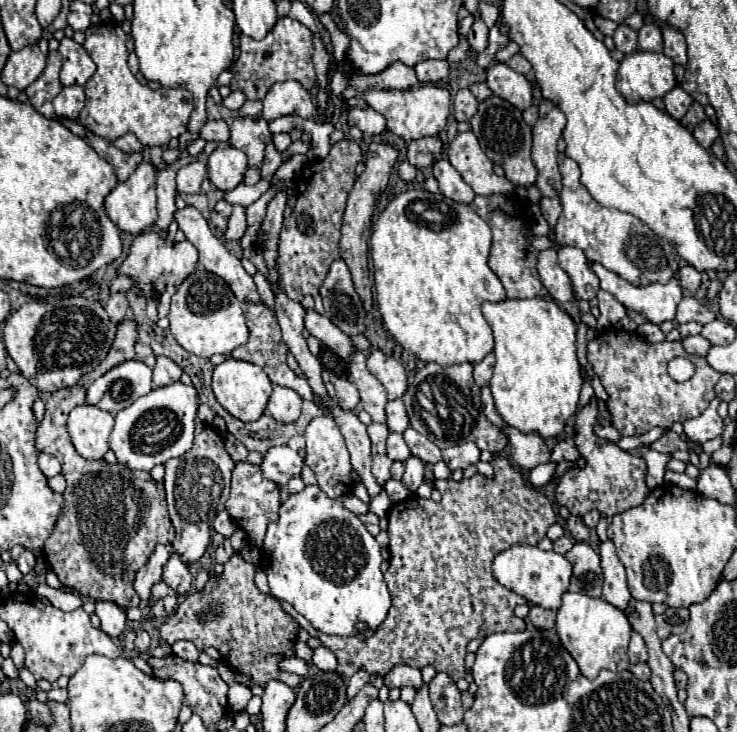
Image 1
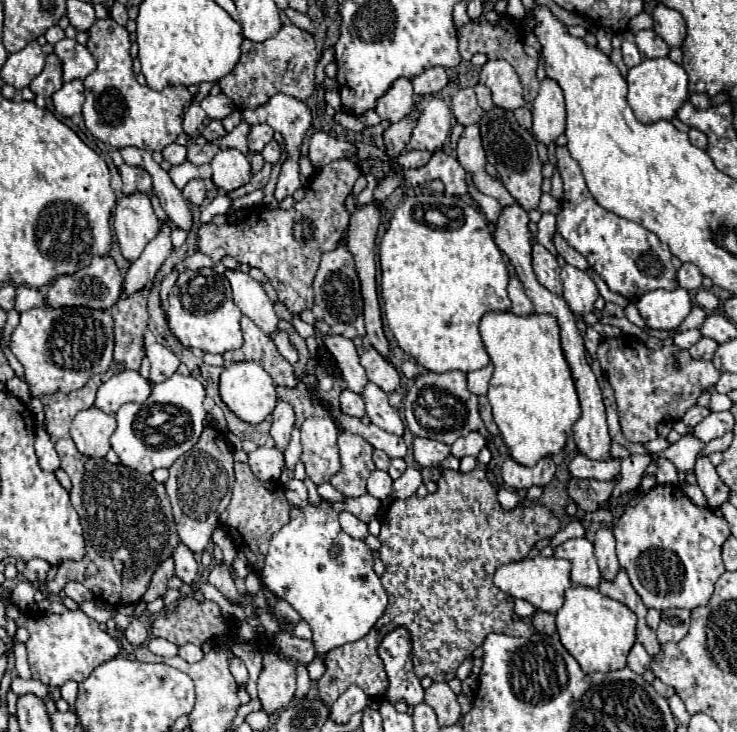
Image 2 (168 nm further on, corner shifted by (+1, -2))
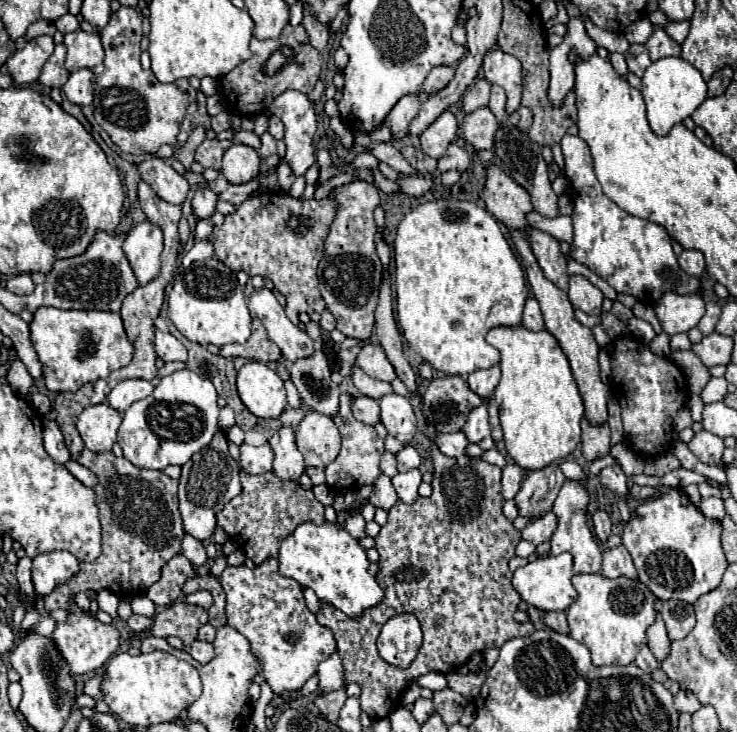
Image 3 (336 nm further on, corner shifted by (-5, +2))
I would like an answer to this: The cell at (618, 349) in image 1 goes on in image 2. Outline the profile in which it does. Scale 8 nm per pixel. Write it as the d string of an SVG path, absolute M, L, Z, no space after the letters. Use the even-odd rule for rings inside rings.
M629 335L603 339L597 347L597 359L615 391L623 435L633 443L655 439L655 427L661 421L683 419L683 415L697 405L697 399L711 389L721 375L711 361L697 361L687 349L677 345L651 349Z

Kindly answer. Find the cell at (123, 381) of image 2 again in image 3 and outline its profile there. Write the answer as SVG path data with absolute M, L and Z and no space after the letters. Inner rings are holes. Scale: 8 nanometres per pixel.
M125 379L111 389L111 393L107 395L107 403L113 409L117 409L119 413L123 413L129 405L145 399L151 393L153 393L153 389L151 389L149 381L145 381L145 379Z

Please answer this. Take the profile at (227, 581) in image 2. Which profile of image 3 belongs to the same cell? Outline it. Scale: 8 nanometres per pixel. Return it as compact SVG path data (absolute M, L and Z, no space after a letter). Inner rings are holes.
M269 557L261 565L249 569L245 565L227 567L219 577L225 591L227 625L235 627L249 639L251 651L261 665L273 693L297 691L315 675L317 665L335 653L335 637L329 627L317 623L315 615L307 609L303 587L279 573L279 559Z

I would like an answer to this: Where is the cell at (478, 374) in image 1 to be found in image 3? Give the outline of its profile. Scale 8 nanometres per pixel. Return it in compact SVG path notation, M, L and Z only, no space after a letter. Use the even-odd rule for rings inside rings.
M499 365L495 367L489 367L489 369L483 369L483 371L475 371L467 377L467 385L473 393L477 393L481 399L493 395L497 383L499 383L499 377L501 377L501 371L499 371Z

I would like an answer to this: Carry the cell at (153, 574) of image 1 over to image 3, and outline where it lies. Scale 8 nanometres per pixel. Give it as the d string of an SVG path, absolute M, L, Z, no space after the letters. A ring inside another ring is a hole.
M175 555L161 573L161 579L147 589L147 597L155 605L171 605L179 595L187 579L195 577L195 569L185 555Z

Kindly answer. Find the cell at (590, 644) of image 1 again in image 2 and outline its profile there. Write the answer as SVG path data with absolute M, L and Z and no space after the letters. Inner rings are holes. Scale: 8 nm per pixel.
M573 585L565 591L565 603L557 611L557 633L585 673L617 671L627 665L627 653L635 643L635 621L637 617L623 603L601 595L597 589Z

